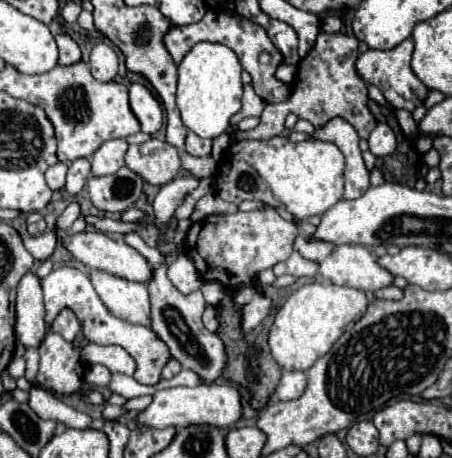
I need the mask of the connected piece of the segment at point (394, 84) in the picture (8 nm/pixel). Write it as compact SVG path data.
M408 38L408 40L404 40L402 44L398 44L392 50L368 50L368 52L360 54L360 58L356 62L358 74L364 78L364 82L378 86L382 90L384 98L388 100L388 104L394 106L396 110L414 112L414 108L422 106L426 96L428 96L428 88L412 72L412 66L410 66L412 52L414 52L414 40Z

